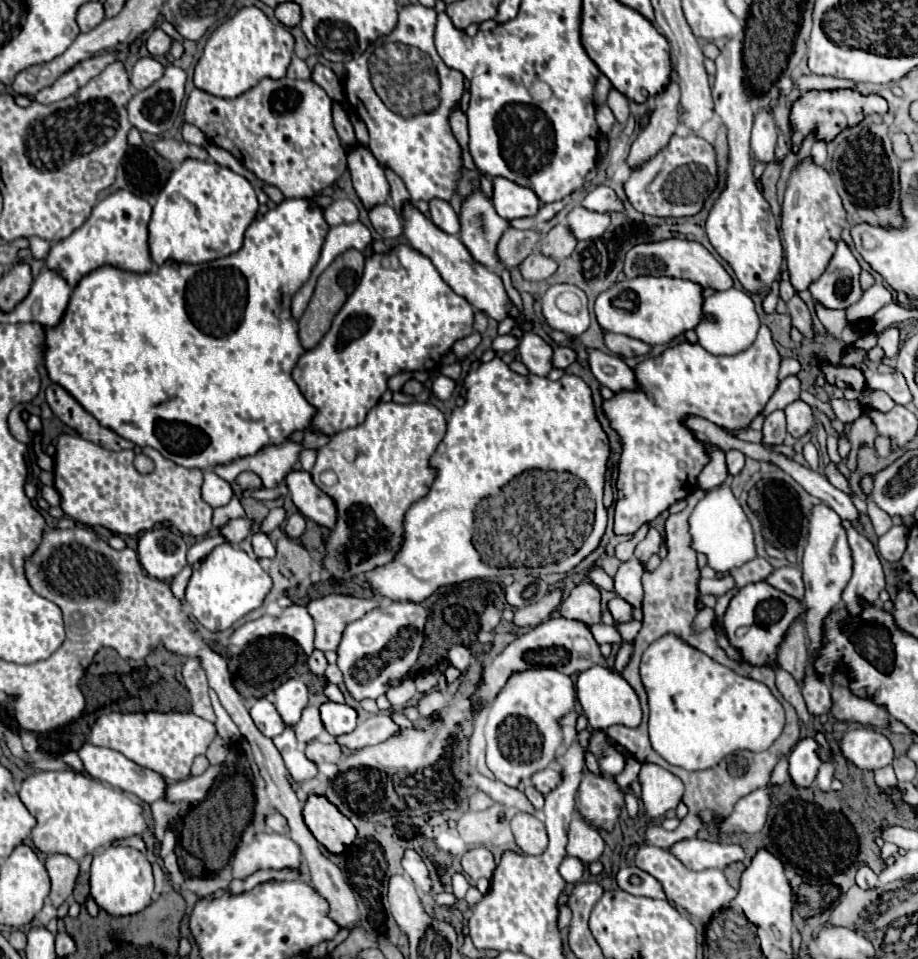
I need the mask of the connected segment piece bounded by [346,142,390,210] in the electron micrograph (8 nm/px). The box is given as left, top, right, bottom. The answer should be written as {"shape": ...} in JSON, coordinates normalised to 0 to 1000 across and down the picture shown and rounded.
{"shape":[[[388,148],[379,154],[377,163],[386,196],[397,215],[403,219],[407,213],[418,213],[425,204],[425,194],[420,192],[418,175],[407,161]]]}

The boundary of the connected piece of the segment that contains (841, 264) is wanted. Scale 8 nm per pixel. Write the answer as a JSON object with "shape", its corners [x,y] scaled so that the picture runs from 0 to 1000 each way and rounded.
{"shape":[[[919,250],[913,252],[913,259],[900,279],[900,284],[882,298],[882,307],[889,317],[906,323],[922,323],[932,317],[939,309],[935,294],[937,277],[928,267]]]}

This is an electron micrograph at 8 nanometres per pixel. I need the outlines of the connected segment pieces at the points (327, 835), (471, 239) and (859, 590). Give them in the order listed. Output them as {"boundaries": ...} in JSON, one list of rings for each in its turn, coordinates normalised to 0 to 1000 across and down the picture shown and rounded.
{"boundaries":[[[[336,830],[329,849],[342,874],[362,891],[373,891],[386,878],[386,859],[355,830]]],[[[514,196],[514,202],[503,206],[501,215],[501,244],[499,248],[510,259],[514,269],[532,282],[545,279],[540,257],[549,240],[556,236],[553,229],[538,221],[534,206],[525,196]]],[[[924,551],[924,563],[926,563],[928,580],[930,580],[930,596],[928,596],[928,603],[926,603],[919,619],[917,619],[917,628],[922,630],[922,634],[926,634],[926,638],[935,638],[935,624],[948,626],[950,630],[956,628],[956,619],[963,613],[963,594],[961,594],[961,588],[959,588],[959,582],[954,578],[952,569],[932,551]]]]}

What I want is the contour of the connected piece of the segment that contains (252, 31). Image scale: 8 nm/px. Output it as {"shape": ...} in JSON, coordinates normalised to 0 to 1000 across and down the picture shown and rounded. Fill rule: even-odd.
{"shape":[[[270,6],[240,25],[227,40],[211,73],[211,88],[240,102],[257,102],[279,90],[285,81],[305,83],[312,79],[320,56],[320,38],[307,25],[296,25],[285,10]]]}

